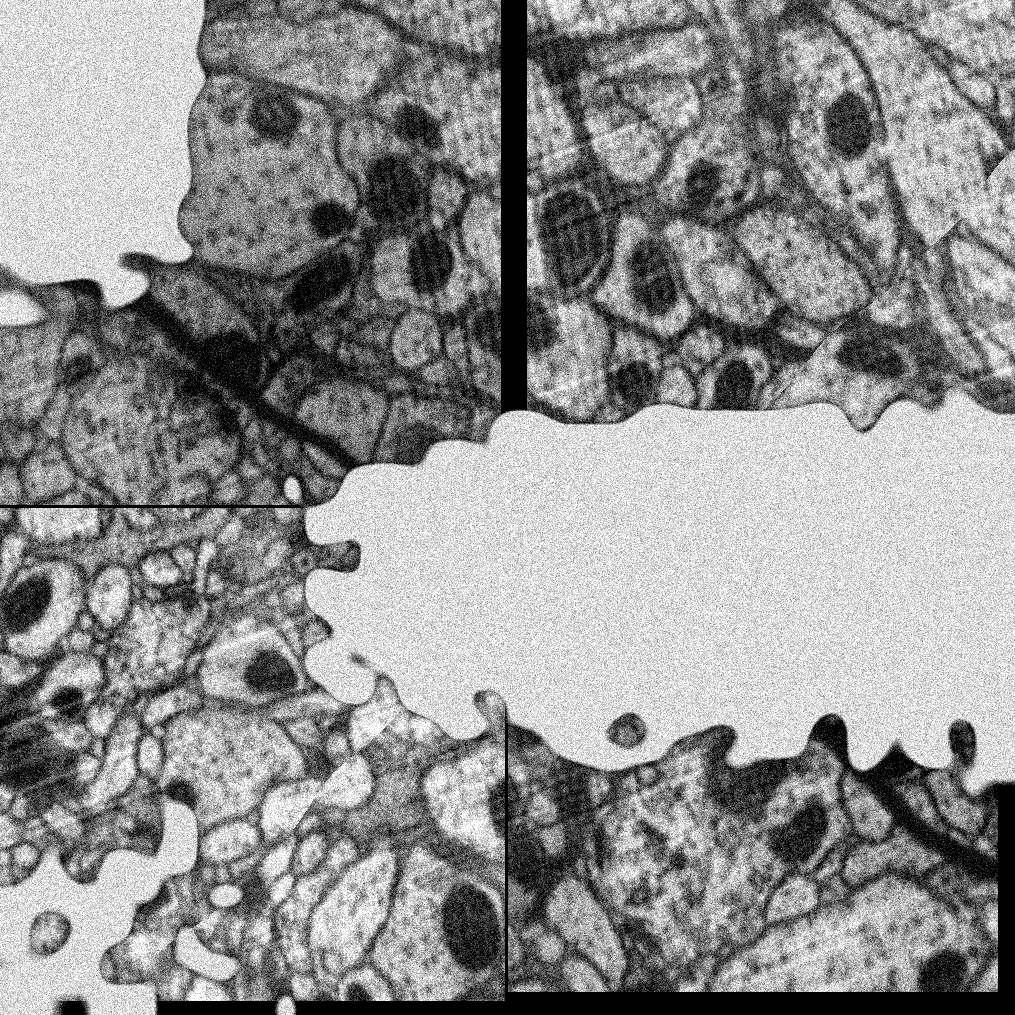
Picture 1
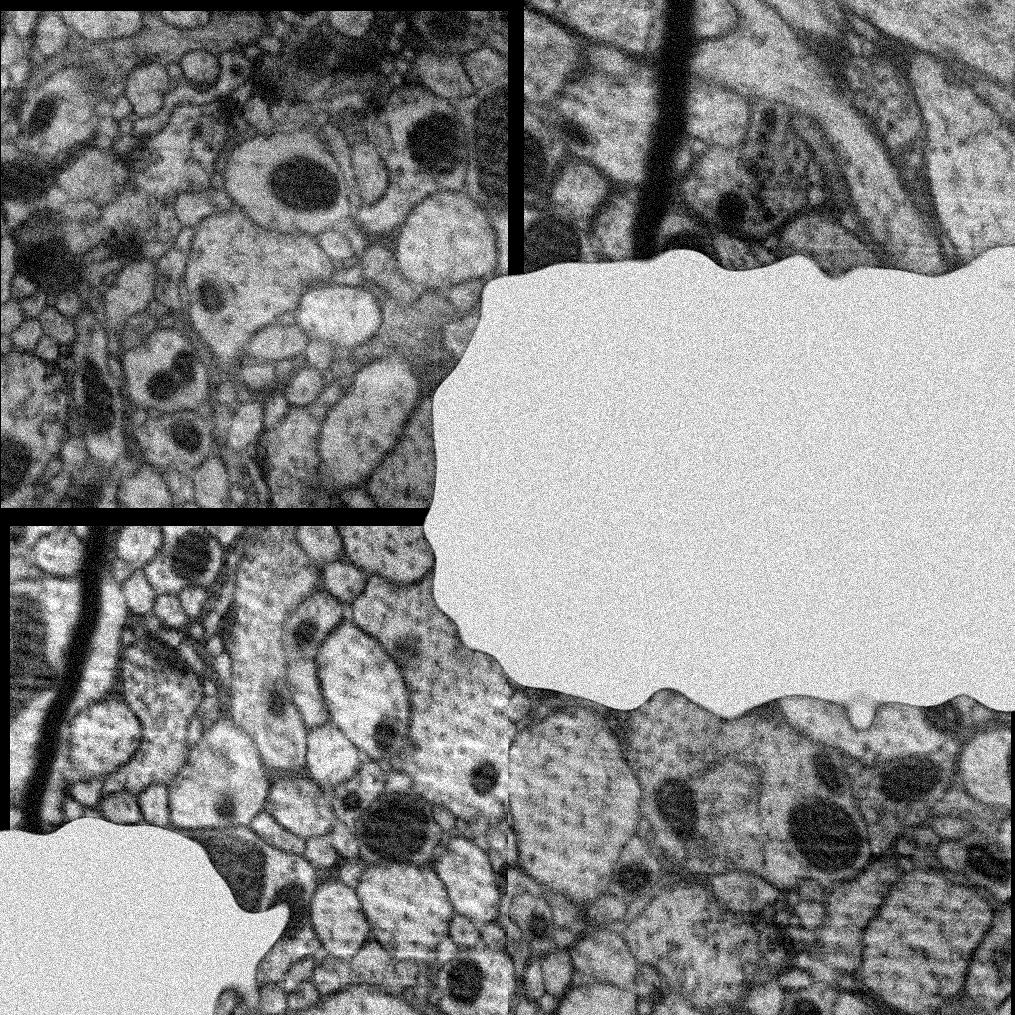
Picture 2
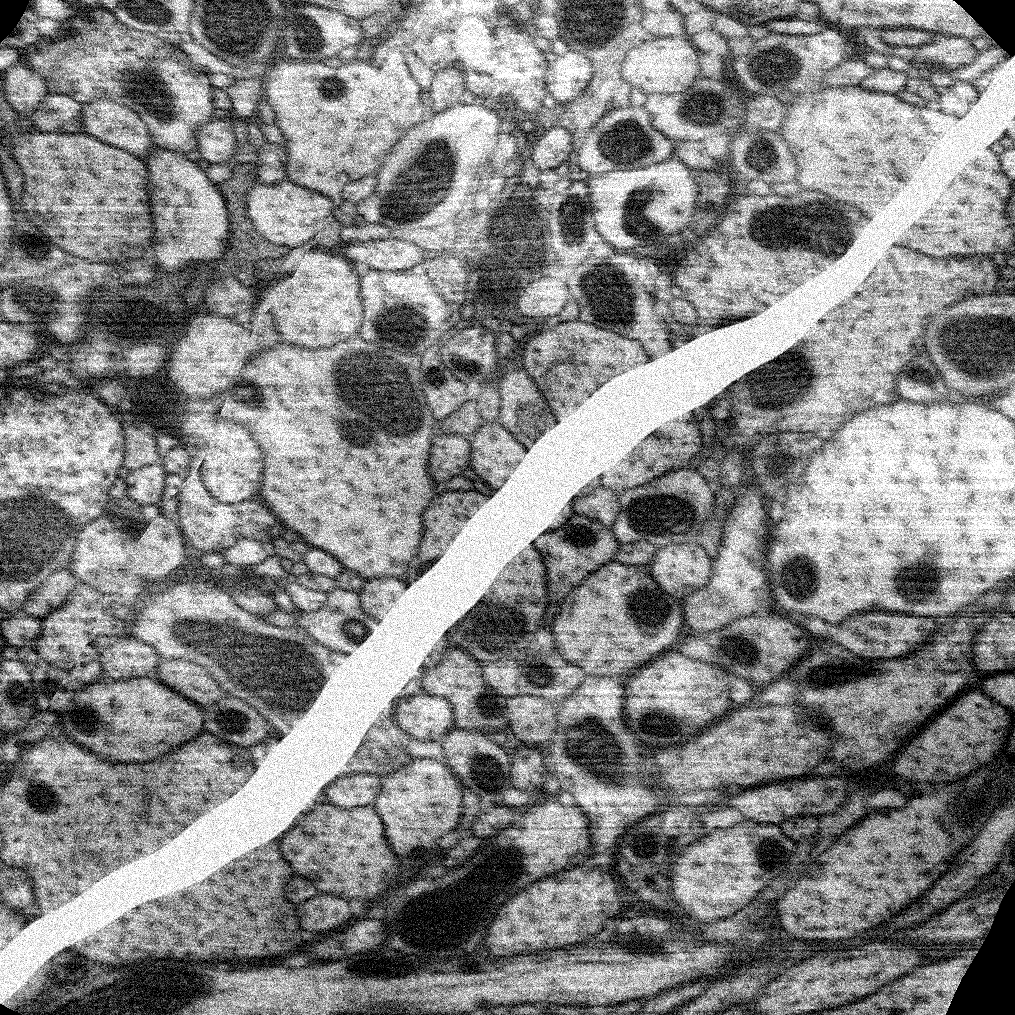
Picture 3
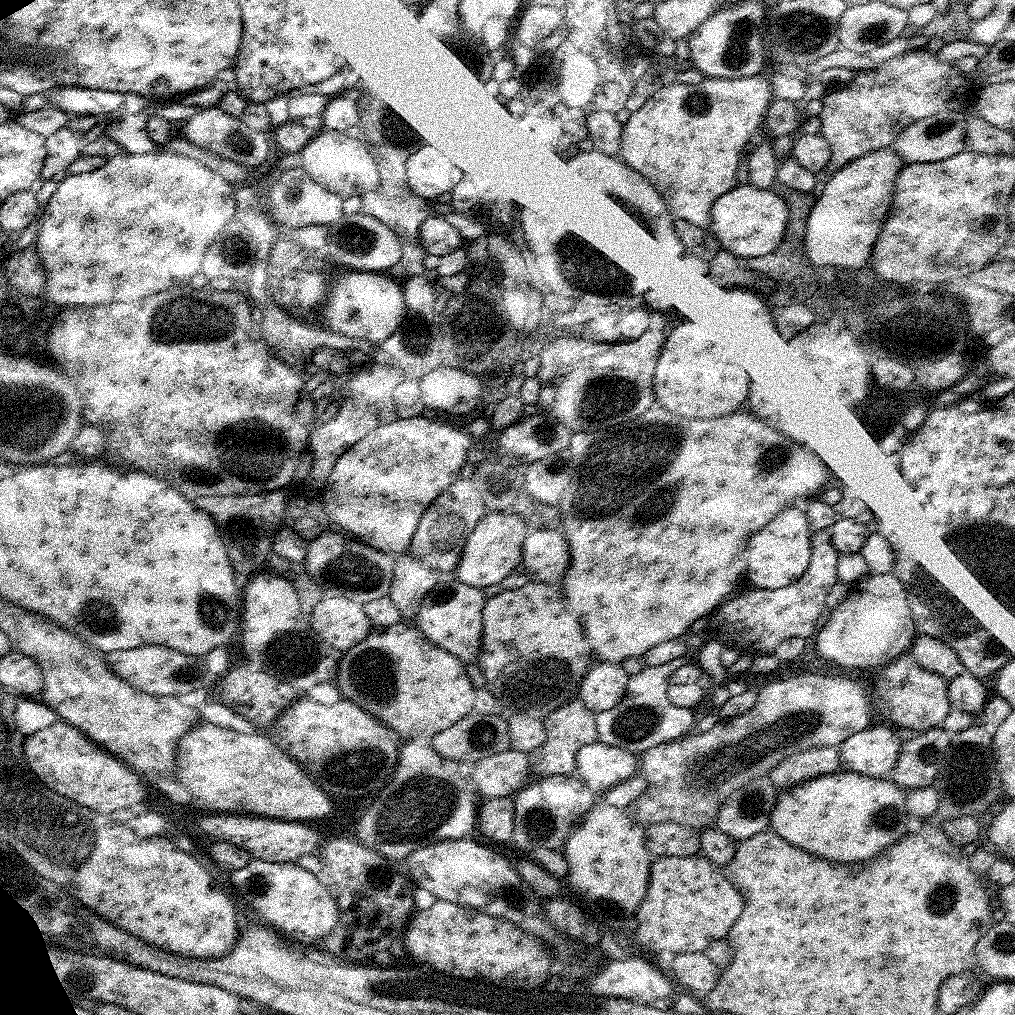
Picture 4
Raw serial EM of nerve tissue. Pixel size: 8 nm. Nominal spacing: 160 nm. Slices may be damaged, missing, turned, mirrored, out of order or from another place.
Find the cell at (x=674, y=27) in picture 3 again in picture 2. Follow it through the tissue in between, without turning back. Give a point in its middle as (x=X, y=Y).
(x=52, y=37)

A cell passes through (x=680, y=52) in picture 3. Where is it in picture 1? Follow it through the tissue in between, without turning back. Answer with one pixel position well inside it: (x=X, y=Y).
(x=70, y=513)

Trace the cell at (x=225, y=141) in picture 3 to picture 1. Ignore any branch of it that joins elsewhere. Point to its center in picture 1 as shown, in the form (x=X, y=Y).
(x=312, y=852)

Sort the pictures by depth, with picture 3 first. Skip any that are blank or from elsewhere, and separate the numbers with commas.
3, 4, 2, 1

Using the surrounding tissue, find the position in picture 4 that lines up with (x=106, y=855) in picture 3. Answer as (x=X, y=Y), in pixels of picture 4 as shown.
(x=868, y=963)

